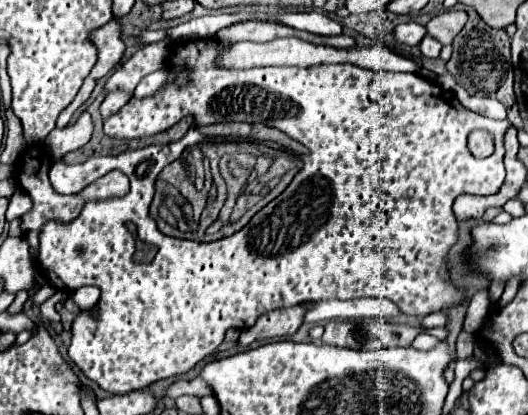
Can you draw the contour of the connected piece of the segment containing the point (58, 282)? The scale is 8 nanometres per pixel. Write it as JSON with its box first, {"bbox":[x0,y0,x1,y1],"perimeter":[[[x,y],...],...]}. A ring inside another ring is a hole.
{"bbox":[36,39,510,393],"perimeter":[[[190,39],[172,43],[168,57],[172,69],[180,67],[180,47],[188,47],[186,63],[192,65],[190,85],[186,89],[166,87],[148,99],[130,99],[116,115],[104,121],[104,133],[108,137],[136,139],[140,135],[156,135],[176,125],[182,117],[192,115],[194,127],[224,121],[276,127],[308,147],[310,159],[304,159],[304,167],[294,175],[292,183],[260,209],[248,225],[230,237],[210,243],[176,239],[161,233],[148,215],[158,175],[138,177],[134,169],[124,169],[132,181],[126,197],[90,201],[70,223],[44,223],[36,265],[40,273],[48,277],[50,285],[62,291],[96,285],[102,291],[96,309],[76,315],[68,347],[68,357],[88,379],[110,393],[130,393],[152,381],[182,375],[222,343],[226,329],[236,327],[244,331],[268,311],[308,301],[382,297],[394,301],[402,313],[416,317],[462,301],[462,293],[448,283],[448,271],[444,267],[458,231],[452,203],[460,193],[492,195],[500,189],[504,181],[502,139],[510,125],[508,119],[494,121],[466,111],[450,91],[414,73],[380,73],[354,67],[352,63],[306,69],[260,67],[226,71],[214,67],[218,41]],[[474,129],[488,131],[496,141],[496,151],[486,159],[476,159],[468,149],[468,135]],[[138,219],[144,221],[142,229],[158,248],[154,261],[148,265],[132,261],[134,239],[126,229],[126,221]]]}

